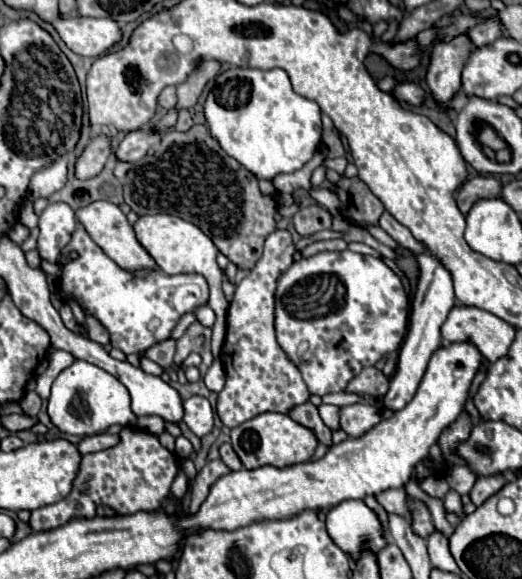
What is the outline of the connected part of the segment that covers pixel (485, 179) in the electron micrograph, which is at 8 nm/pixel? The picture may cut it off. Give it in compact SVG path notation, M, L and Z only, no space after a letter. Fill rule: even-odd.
M478 175L478 177L468 179L458 189L458 195L456 195L458 209L466 215L474 201L478 201L482 197L498 197L502 193L502 185L504 183L500 183L496 177L490 177L490 175Z

